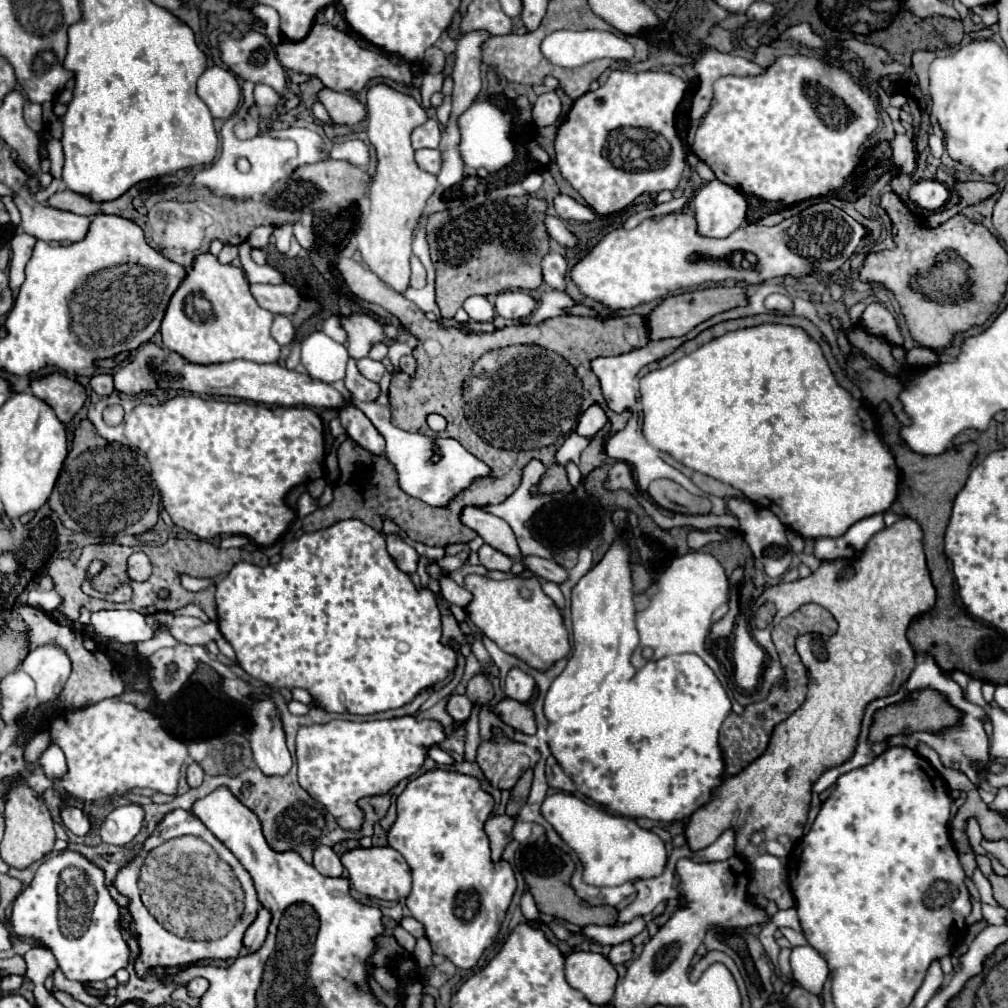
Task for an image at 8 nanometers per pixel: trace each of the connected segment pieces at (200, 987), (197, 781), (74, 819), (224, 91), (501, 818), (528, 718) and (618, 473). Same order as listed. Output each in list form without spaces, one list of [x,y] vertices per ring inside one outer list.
[[[204,977],[192,979],[186,987],[188,987],[188,991],[190,991],[190,997],[202,997],[202,995],[208,991],[208,979],[204,979]]]
[[[190,763],[188,765],[188,771],[186,771],[186,781],[188,785],[194,789],[194,787],[200,787],[202,785],[202,779],[204,779],[204,771],[200,769],[198,763]]]
[[[64,807],[62,809],[62,821],[76,835],[86,835],[90,829],[90,823],[88,823],[84,811],[78,807]]]
[[[208,67],[198,79],[198,97],[206,103],[212,117],[228,119],[240,101],[240,85],[224,67]]]
[[[498,815],[498,817],[490,817],[484,825],[484,831],[488,835],[490,841],[490,849],[492,849],[492,861],[500,861],[504,847],[510,841],[510,833],[514,827],[514,819],[508,815]]]
[[[502,699],[496,707],[494,713],[512,729],[522,731],[526,735],[534,735],[536,733],[536,721],[534,721],[534,713],[528,705],[512,701],[512,699]]]
[[[614,463],[608,469],[608,479],[604,481],[604,489],[608,491],[618,491],[618,489],[628,489],[630,493],[638,493],[636,483],[632,481],[632,471],[626,463]]]

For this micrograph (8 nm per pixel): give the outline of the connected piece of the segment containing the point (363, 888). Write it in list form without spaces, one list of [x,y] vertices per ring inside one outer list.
[[[372,847],[372,849],[354,849],[342,855],[342,865],[350,875],[350,883],[356,891],[378,897],[384,901],[400,901],[406,899],[412,889],[412,875],[410,867],[404,857],[392,847]]]

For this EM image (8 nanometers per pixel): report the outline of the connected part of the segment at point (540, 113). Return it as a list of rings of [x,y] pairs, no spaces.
[[[554,91],[540,95],[532,107],[532,119],[538,127],[548,127],[548,125],[556,123],[560,113],[562,113],[562,105]]]

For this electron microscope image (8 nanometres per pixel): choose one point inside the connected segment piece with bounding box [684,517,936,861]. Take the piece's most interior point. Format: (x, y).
(874, 598)

